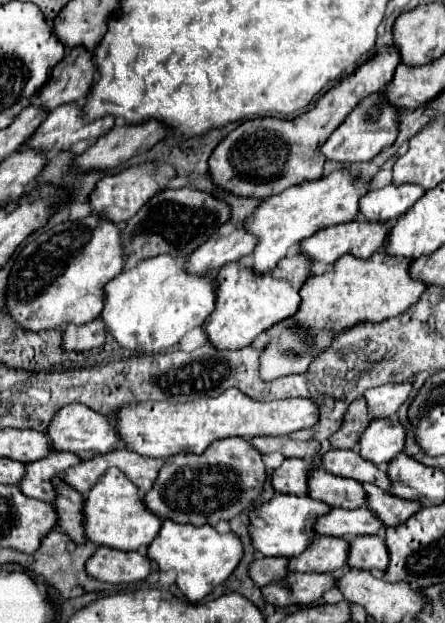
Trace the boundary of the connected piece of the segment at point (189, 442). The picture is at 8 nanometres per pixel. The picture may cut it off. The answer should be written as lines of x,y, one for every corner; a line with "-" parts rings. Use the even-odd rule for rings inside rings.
227,389
219,397
199,399
189,403
131,403
117,413
117,433
129,451
143,457
167,459
181,451
201,453
213,441
225,437
251,439
257,435
283,437
293,431
313,427
319,421
319,409
311,399
281,399
281,401
255,401
239,389

